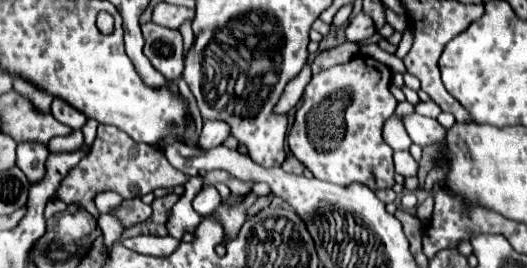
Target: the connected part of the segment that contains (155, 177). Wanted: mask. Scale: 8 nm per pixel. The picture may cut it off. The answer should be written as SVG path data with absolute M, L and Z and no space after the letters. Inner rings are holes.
M99 124L97 138L91 146L91 152L85 156L85 160L81 160L81 164L77 164L77 168L73 168L67 174L67 178L61 182L57 190L57 196L65 204L73 204L73 202L81 204L89 214L97 218L99 212L95 212L95 204L93 204L93 196L97 192L113 190L123 198L139 198L145 196L147 192L153 192L155 188L171 190L173 186L185 184L187 180L189 178L183 172L175 170L167 162L167 158L159 148L153 148L149 144L137 144L135 140L129 140L129 136L125 136L125 132L121 132L119 128Z

